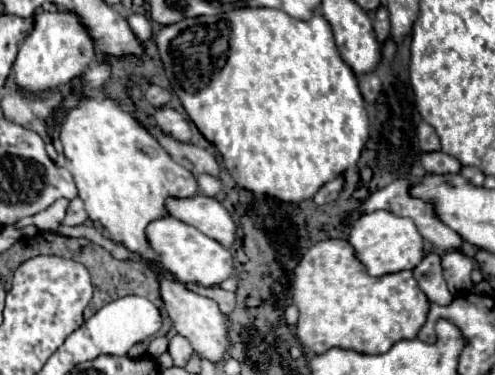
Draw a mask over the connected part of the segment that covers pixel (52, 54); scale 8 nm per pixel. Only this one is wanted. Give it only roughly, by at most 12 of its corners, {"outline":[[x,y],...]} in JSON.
{"outline":[[41,11],[19,47],[19,89],[79,77],[93,41],[73,13]]}

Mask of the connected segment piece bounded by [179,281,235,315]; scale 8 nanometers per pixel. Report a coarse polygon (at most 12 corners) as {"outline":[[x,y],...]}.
{"outline":[[179,283],[217,301],[223,315],[235,307],[235,293],[217,287]]}

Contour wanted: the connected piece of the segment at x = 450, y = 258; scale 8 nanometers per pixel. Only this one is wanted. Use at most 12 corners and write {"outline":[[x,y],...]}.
{"outline":[[461,251],[441,257],[455,297],[471,291],[473,261]]}

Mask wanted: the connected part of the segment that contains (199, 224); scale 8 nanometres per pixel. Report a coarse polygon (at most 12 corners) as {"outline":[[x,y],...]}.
{"outline":[[167,197],[167,215],[231,247],[235,223],[217,199]]}

